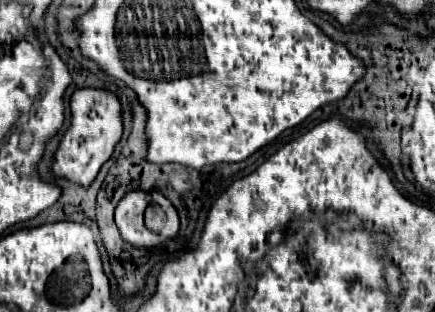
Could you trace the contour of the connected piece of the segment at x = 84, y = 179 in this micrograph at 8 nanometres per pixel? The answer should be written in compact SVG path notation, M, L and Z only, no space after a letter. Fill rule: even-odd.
M82 88L82 90L74 92L70 110L72 110L70 126L64 132L64 136L60 140L60 146L54 152L52 174L56 178L66 178L68 182L82 184L84 188L88 188L96 180L98 170L102 168L102 164L112 156L114 146L122 136L120 102L110 92L94 90L94 88ZM82 142L84 142L84 146L82 146Z

